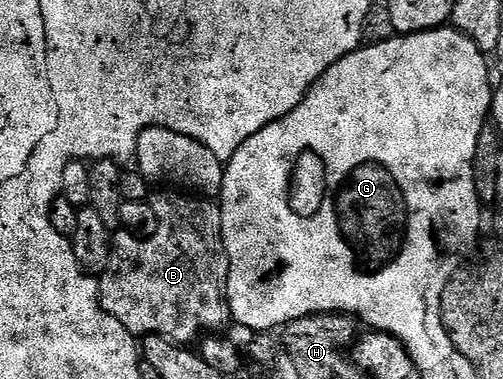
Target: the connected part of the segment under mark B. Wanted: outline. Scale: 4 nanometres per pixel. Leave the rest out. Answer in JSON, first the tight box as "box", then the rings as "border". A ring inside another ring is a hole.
{"box":[99,188,231,344],"border":[[[173,188],[162,190],[165,190],[162,194],[154,193],[151,198],[151,205],[157,217],[157,230],[155,233],[142,238],[128,232],[117,232],[112,235],[113,251],[111,252],[111,260],[107,264],[107,268],[99,276],[101,306],[107,313],[113,314],[115,320],[119,320],[119,324],[123,324],[123,328],[130,330],[134,336],[154,334],[160,338],[166,338],[168,342],[174,344],[193,344],[206,332],[221,332],[223,331],[221,329],[227,324],[230,325],[231,322],[229,304],[225,301],[227,259],[225,256],[225,245],[221,243],[221,208],[216,201],[210,200],[205,196],[194,196],[189,192],[178,192]]]}

